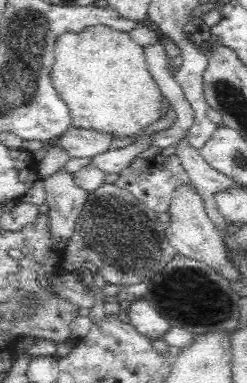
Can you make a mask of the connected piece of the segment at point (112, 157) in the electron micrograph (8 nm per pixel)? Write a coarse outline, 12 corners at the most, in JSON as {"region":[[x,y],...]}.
{"region":[[152,133],[123,149],[108,150],[90,165],[119,174],[151,148]]}

